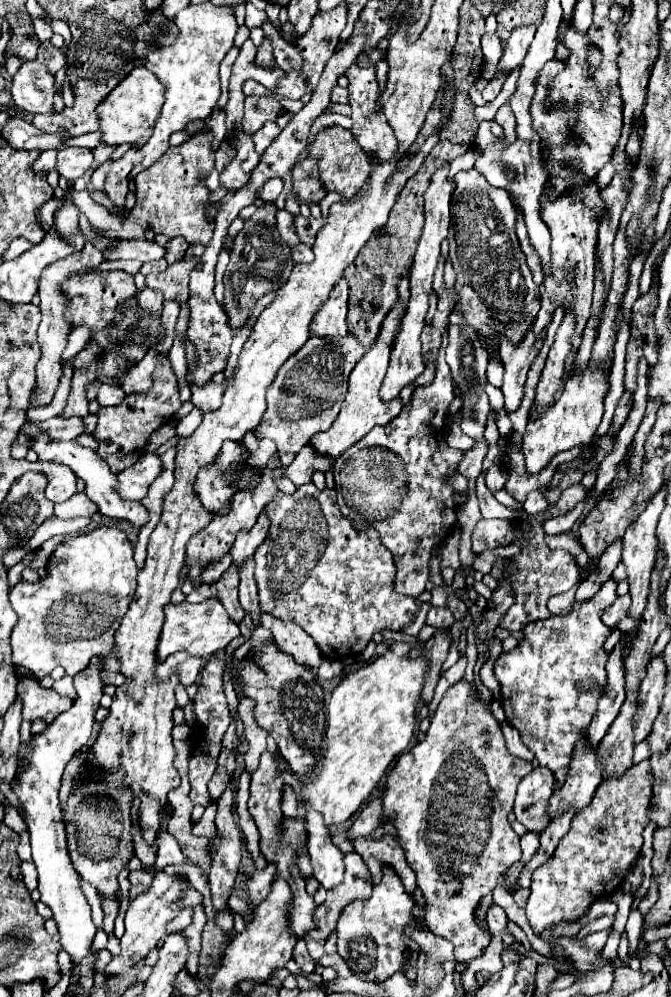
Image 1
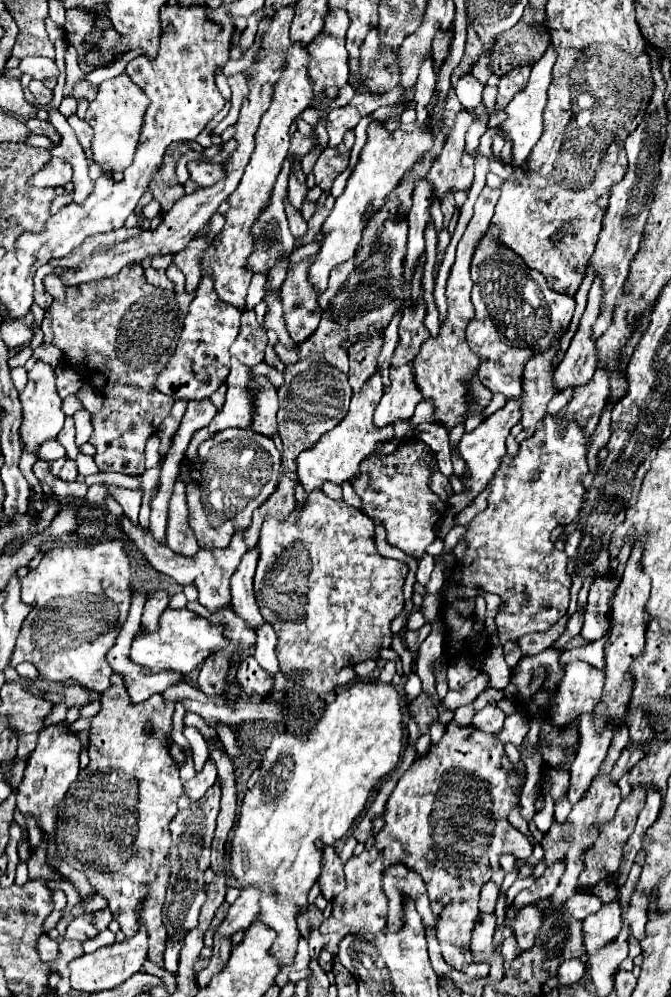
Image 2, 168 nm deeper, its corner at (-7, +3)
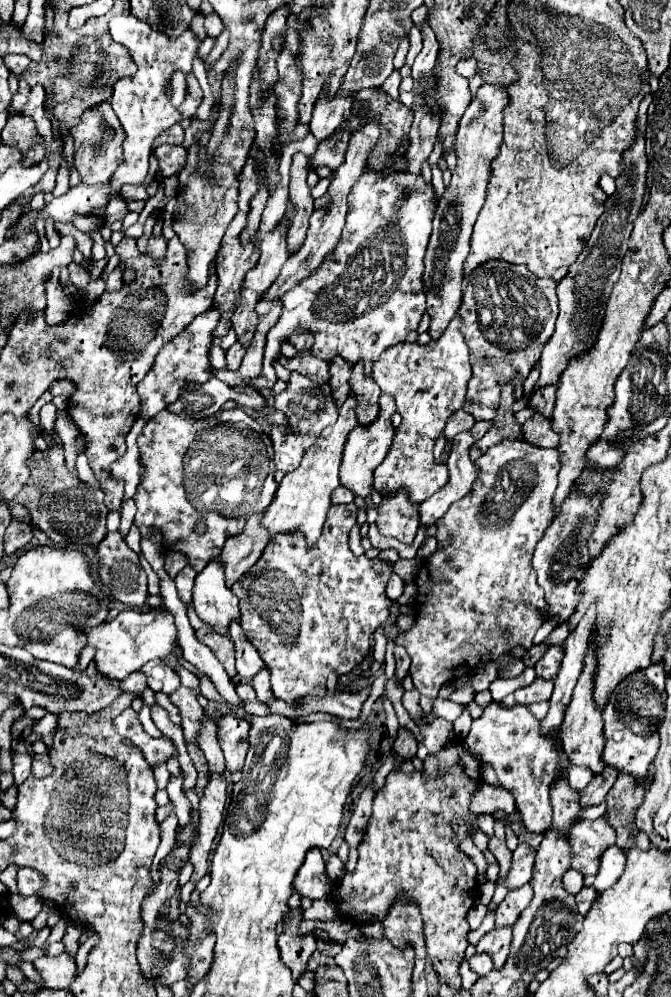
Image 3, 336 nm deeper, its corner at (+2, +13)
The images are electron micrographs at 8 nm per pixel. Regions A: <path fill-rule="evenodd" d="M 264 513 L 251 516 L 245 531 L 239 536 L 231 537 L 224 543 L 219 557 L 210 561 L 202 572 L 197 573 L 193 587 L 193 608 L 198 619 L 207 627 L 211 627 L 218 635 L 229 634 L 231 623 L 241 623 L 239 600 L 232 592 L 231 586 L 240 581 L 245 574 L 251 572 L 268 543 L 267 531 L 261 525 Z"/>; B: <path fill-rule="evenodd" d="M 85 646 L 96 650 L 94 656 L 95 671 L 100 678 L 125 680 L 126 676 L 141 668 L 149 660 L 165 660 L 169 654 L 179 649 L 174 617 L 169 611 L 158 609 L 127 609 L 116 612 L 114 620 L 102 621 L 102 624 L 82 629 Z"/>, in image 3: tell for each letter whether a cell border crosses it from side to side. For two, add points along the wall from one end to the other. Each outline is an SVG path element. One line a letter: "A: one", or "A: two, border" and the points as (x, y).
A: two, border (219, 557), (218, 561), (222, 566), (222, 576), (225, 585), (230, 588)
B: one

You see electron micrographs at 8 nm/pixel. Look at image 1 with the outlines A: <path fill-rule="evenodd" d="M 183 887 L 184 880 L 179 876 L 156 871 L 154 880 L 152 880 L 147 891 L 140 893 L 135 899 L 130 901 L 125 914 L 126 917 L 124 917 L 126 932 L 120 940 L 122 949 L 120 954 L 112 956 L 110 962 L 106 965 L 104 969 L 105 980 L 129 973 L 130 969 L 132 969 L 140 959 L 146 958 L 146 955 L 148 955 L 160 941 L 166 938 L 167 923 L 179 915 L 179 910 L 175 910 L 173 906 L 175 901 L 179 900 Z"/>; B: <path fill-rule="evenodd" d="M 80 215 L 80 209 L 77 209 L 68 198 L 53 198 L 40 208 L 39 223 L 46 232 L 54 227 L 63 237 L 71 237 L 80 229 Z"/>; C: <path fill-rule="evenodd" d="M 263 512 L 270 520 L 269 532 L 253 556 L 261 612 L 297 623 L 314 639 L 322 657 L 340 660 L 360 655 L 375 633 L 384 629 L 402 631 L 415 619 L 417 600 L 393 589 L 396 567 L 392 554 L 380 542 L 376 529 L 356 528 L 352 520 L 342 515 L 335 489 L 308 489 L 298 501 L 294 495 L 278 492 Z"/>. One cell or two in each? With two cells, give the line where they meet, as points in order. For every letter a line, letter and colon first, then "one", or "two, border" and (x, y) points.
A: one
B: two, border (65, 199), (63, 206), (54, 216), (53, 226)
C: one

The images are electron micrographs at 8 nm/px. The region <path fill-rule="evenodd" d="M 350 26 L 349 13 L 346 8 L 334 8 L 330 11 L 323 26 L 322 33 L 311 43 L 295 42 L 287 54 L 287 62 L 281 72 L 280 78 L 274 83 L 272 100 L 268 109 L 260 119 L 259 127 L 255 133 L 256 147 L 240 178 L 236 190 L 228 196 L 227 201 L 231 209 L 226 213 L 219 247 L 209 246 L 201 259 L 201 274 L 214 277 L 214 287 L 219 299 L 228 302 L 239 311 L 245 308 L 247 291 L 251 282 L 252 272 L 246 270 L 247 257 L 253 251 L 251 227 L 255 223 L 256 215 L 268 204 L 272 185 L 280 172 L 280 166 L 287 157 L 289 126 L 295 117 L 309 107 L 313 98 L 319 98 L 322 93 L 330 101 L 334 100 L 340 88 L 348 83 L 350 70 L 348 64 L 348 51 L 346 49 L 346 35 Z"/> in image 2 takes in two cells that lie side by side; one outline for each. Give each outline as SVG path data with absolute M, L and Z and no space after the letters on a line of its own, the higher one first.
M334 8L326 19L326 25L323 26L322 33L313 42L308 43L308 51L311 55L308 73L311 81L314 83L315 98L319 98L322 93L326 93L326 96L332 101L338 96L340 88L348 83L350 70L348 51L346 49L346 35L349 26L350 19L347 9Z
M295 42L291 45L283 72L274 83L270 105L260 119L255 133L256 147L253 155L249 159L236 190L227 198L231 209L226 213L225 224L220 230L219 247L209 246L201 259L201 274L214 277L215 292L219 295L219 299L235 306L239 311L243 311L245 308L245 298L247 298L252 277L252 272L246 270L247 257L253 251L251 227L255 223L256 215L259 215L260 210L268 204L272 185L275 184L280 166L287 157L288 139L290 138L289 126L292 125L295 117L301 115L301 112L312 104L311 102L315 98L314 83L308 73L310 60L308 43Z

